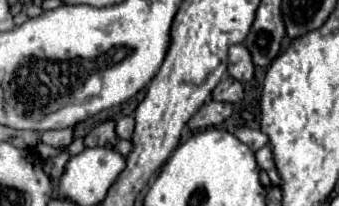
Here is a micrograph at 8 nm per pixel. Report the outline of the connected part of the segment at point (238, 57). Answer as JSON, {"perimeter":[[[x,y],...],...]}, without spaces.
{"perimeter":[[[233,45],[229,49],[229,73],[237,81],[253,79],[253,63],[245,45]]]}

